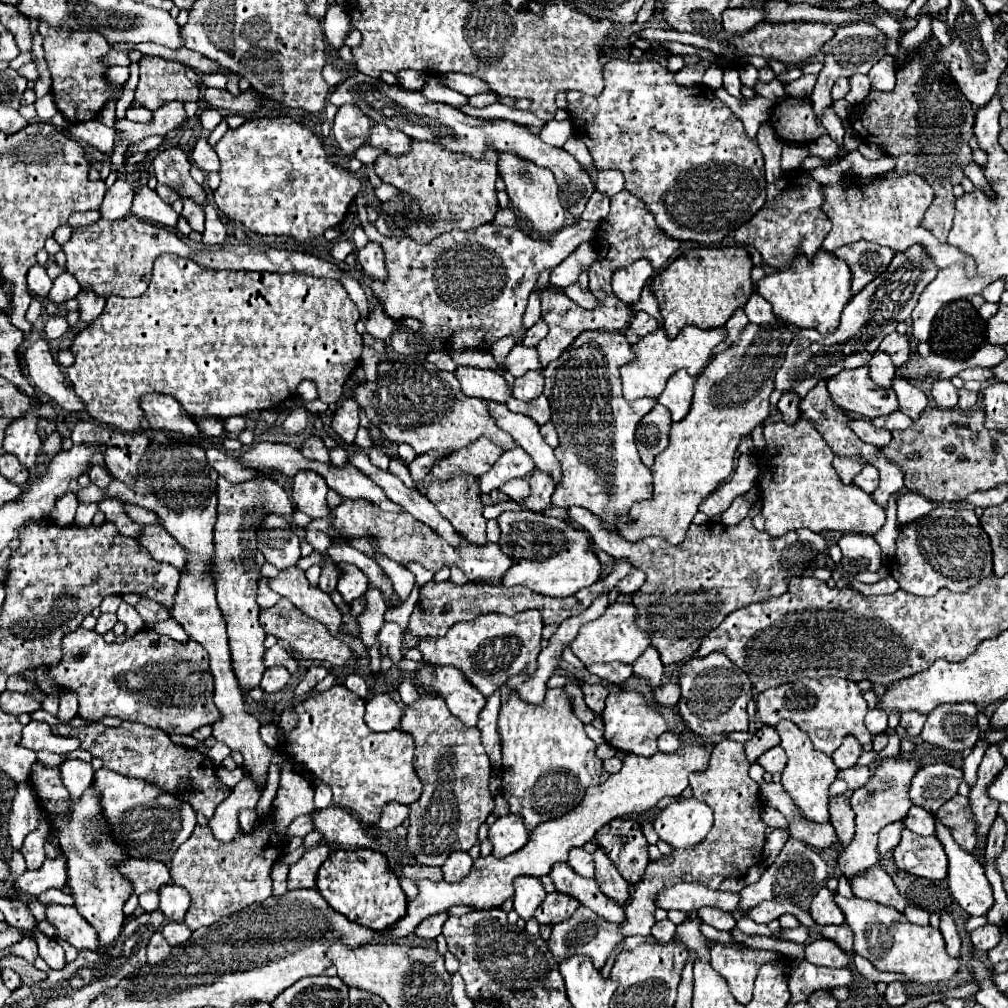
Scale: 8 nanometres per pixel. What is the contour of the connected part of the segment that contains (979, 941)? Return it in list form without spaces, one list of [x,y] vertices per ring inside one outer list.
[[[990,923],[985,926],[978,927],[970,933],[970,939],[972,939],[972,945],[976,949],[982,949],[982,951],[990,951],[992,947],[996,947],[1001,940],[1000,928]]]

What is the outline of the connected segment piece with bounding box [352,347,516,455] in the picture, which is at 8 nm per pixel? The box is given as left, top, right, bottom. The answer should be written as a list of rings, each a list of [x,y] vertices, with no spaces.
[[[388,347],[378,365],[378,379],[358,383],[352,399],[366,413],[368,421],[382,431],[384,439],[396,445],[408,443],[416,455],[428,453],[430,449],[458,451],[478,437],[488,437],[504,449],[516,447],[514,439],[498,429],[490,417],[486,401],[466,397],[456,381],[454,373],[436,369],[436,365],[428,363],[422,355],[400,355]]]

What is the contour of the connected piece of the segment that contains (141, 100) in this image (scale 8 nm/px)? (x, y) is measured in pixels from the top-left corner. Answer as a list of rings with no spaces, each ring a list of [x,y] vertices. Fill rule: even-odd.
[[[142,57],[140,83],[136,89],[134,105],[144,105],[150,111],[158,109],[170,101],[198,101],[200,89],[194,81],[186,77],[186,67],[176,61],[166,61],[162,57]]]

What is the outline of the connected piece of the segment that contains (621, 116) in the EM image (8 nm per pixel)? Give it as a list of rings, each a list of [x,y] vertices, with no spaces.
[[[610,59],[604,65],[604,81],[606,87],[598,97],[580,91],[568,93],[570,111],[574,113],[574,135],[586,143],[598,169],[618,169],[624,173],[626,191],[648,205],[660,229],[680,241],[710,245],[720,243],[762,209],[766,179],[758,141],[746,135],[742,121],[706,85],[678,85],[664,65],[650,59],[636,63]]]

